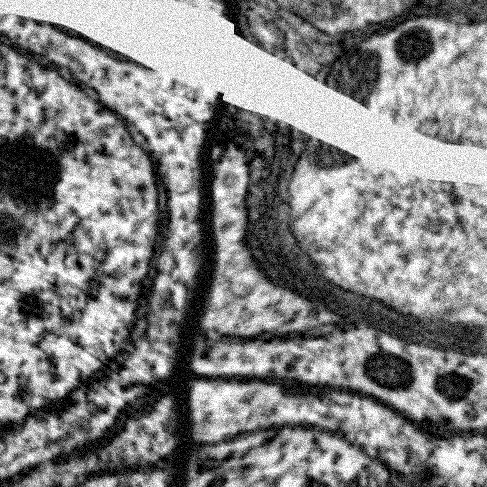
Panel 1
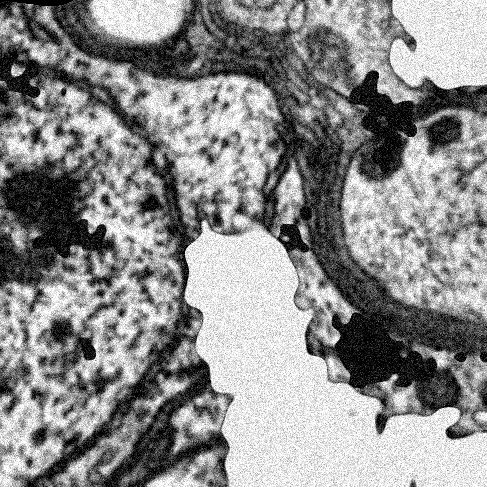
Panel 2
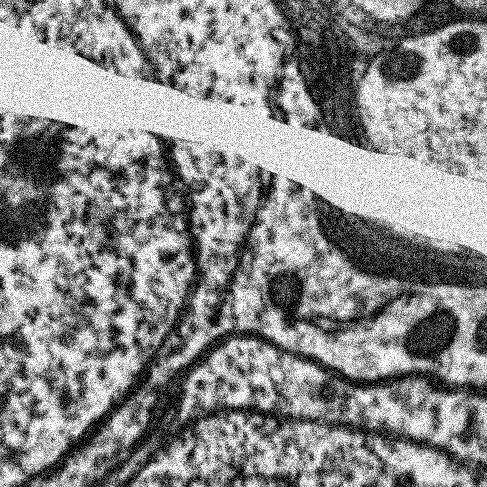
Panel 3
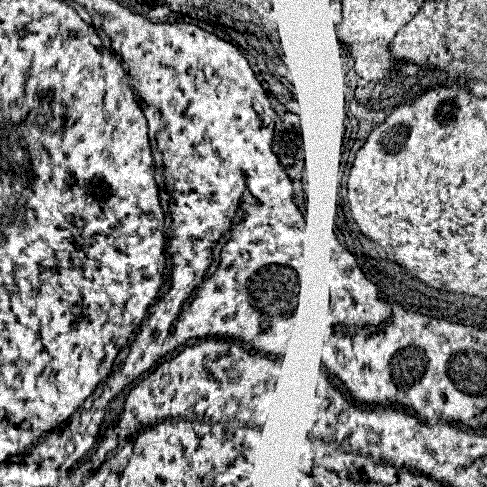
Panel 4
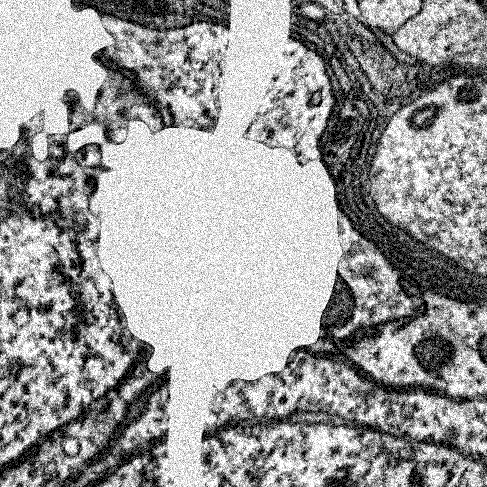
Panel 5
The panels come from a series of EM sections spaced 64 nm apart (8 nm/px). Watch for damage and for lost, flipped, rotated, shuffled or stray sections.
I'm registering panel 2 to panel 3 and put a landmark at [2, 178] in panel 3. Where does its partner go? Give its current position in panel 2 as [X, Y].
[9, 218]

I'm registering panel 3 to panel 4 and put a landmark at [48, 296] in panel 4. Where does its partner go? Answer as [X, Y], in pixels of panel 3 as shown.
[76, 294]

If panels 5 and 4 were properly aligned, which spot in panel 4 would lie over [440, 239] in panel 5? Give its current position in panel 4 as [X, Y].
[407, 252]

